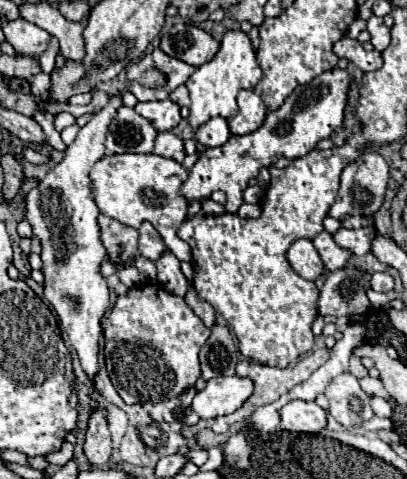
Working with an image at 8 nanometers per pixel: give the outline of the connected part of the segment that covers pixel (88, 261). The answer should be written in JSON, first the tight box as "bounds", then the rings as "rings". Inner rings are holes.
{"bounds":[26,92,122,380],"rings":[[[122,92],[114,94],[108,104],[92,116],[92,120],[80,128],[76,140],[64,150],[64,158],[56,164],[40,184],[30,190],[26,198],[26,220],[30,222],[34,236],[42,242],[44,260],[44,296],[54,306],[70,344],[76,348],[84,374],[94,380],[98,366],[98,348],[102,334],[102,316],[110,306],[106,280],[100,276],[100,264],[106,258],[104,244],[100,242],[98,206],[92,202],[92,184],[88,182],[90,168],[106,154],[104,136],[118,108],[122,106]]]}

